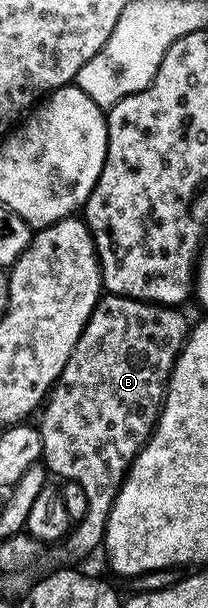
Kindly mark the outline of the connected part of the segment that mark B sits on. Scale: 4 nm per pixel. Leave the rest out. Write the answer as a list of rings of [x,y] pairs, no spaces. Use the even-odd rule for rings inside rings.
[[[101,295],[62,374],[52,385],[42,412],[48,416],[60,416],[60,448],[49,447],[42,463],[53,477],[61,476],[61,481],[82,486],[82,490],[86,490],[86,502],[90,506],[86,510],[86,518],[75,521],[68,535],[51,549],[53,565],[75,565],[75,560],[86,559],[95,548],[99,549],[103,545],[108,509],[114,506],[114,498],[128,476],[129,466],[144,448],[144,443],[152,437],[156,420],[164,407],[172,367],[188,340],[190,320],[188,324],[187,318],[180,311],[179,307],[152,304],[149,300]],[[103,500],[102,508],[92,506]]]

